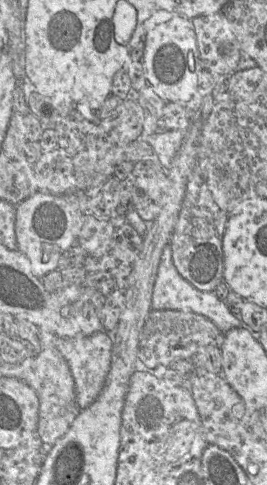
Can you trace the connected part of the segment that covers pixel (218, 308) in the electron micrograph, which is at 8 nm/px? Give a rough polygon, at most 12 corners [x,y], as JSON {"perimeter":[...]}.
{"perimeter":[[162,253],[151,309],[203,315],[223,333],[247,328],[215,292],[186,281]]}

